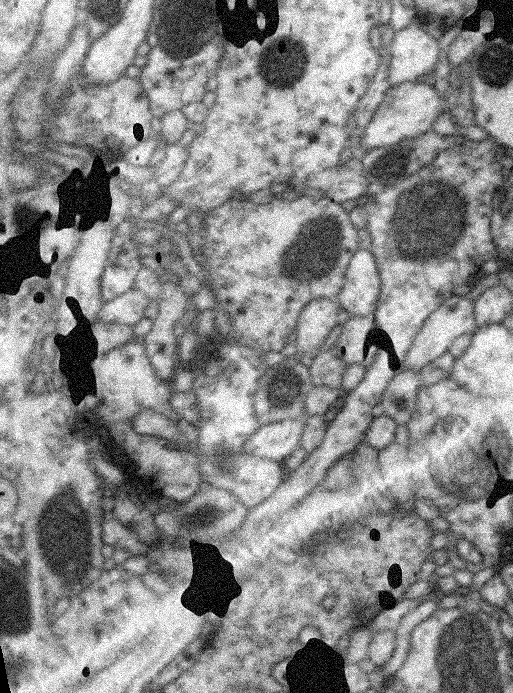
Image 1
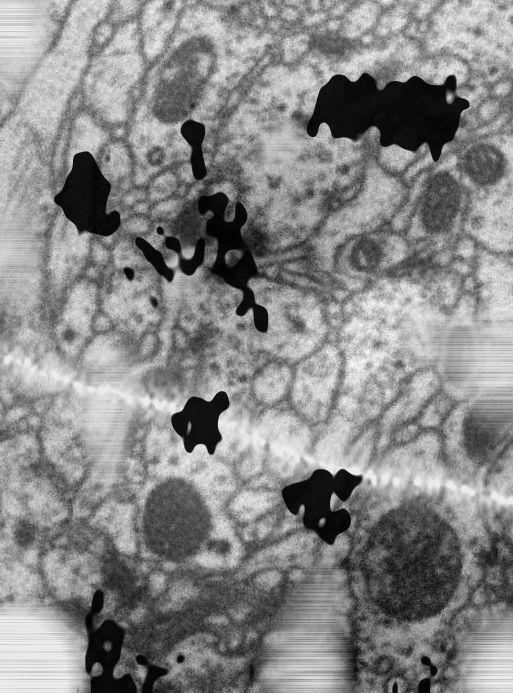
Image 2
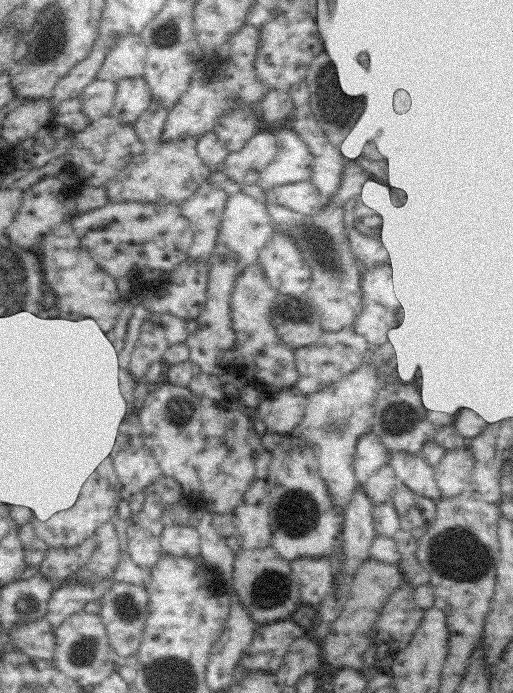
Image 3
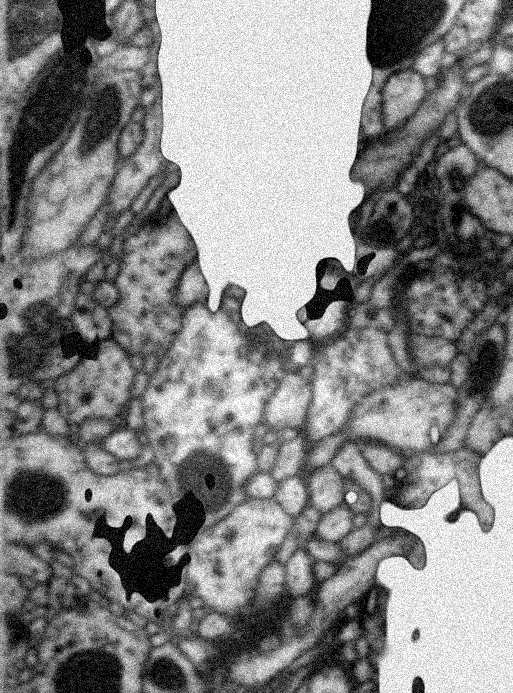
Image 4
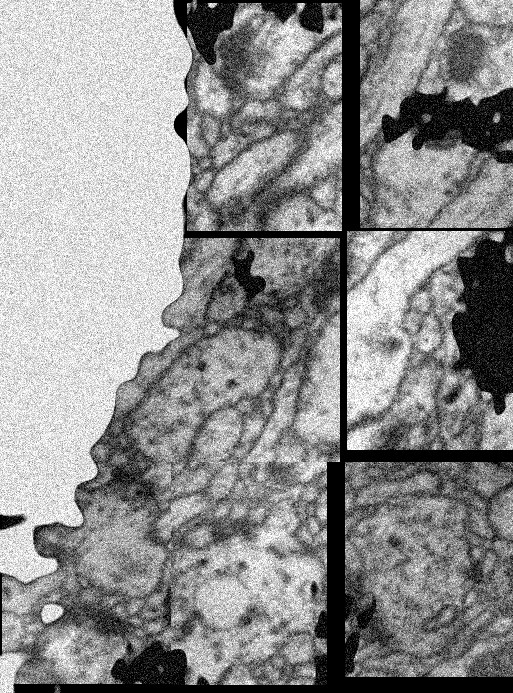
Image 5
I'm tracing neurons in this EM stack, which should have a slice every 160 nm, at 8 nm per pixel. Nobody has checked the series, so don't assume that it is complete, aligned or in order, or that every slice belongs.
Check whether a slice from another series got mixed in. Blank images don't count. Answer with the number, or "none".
3

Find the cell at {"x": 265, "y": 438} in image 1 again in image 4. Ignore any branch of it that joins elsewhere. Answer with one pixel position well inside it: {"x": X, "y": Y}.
{"x": 416, "y": 415}

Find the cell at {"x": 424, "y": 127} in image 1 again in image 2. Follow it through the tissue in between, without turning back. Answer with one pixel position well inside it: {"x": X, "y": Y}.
{"x": 382, "y": 194}

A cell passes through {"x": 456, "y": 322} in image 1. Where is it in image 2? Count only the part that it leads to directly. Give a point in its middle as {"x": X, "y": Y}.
{"x": 425, "y": 386}

